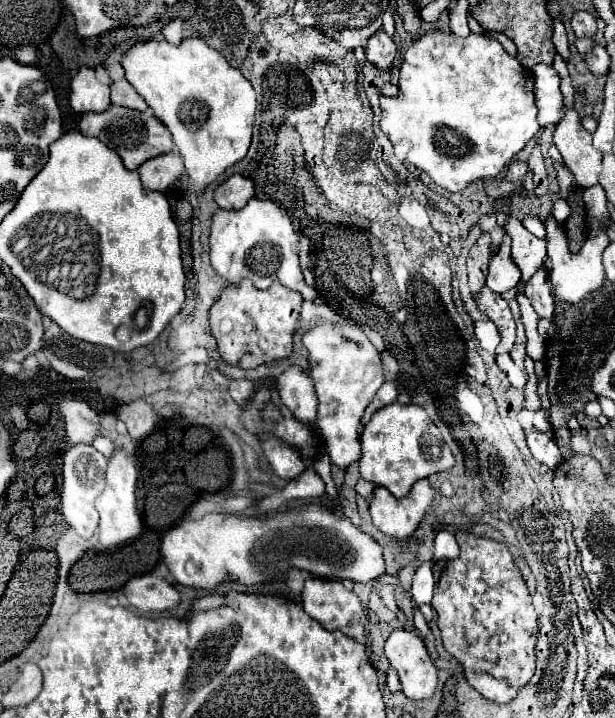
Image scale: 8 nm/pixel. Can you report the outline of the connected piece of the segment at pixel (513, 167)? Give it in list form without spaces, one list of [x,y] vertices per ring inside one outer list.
[[[513,160],[513,162],[507,166],[505,180],[509,180],[509,182],[515,182],[515,180],[521,180],[525,174],[527,174],[527,162]]]

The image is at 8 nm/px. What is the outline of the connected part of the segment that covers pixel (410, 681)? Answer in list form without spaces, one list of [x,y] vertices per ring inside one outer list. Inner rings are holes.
[[[393,630],[385,642],[385,658],[397,670],[407,698],[425,700],[433,696],[437,668],[417,632]]]

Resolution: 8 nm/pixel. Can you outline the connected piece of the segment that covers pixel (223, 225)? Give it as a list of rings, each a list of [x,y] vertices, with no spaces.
[[[251,198],[241,210],[217,210],[211,224],[211,264],[229,284],[249,278],[257,288],[269,288],[273,280],[300,292],[305,300],[314,301],[317,291],[307,288],[299,268],[299,236],[287,214],[271,200]]]

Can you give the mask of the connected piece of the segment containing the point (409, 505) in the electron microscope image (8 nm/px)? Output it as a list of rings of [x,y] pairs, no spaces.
[[[429,480],[415,482],[411,492],[405,498],[395,498],[387,488],[377,486],[369,502],[369,512],[371,512],[373,524],[381,532],[397,540],[403,540],[413,534],[413,530],[421,522],[433,498],[435,498],[435,492]]]

